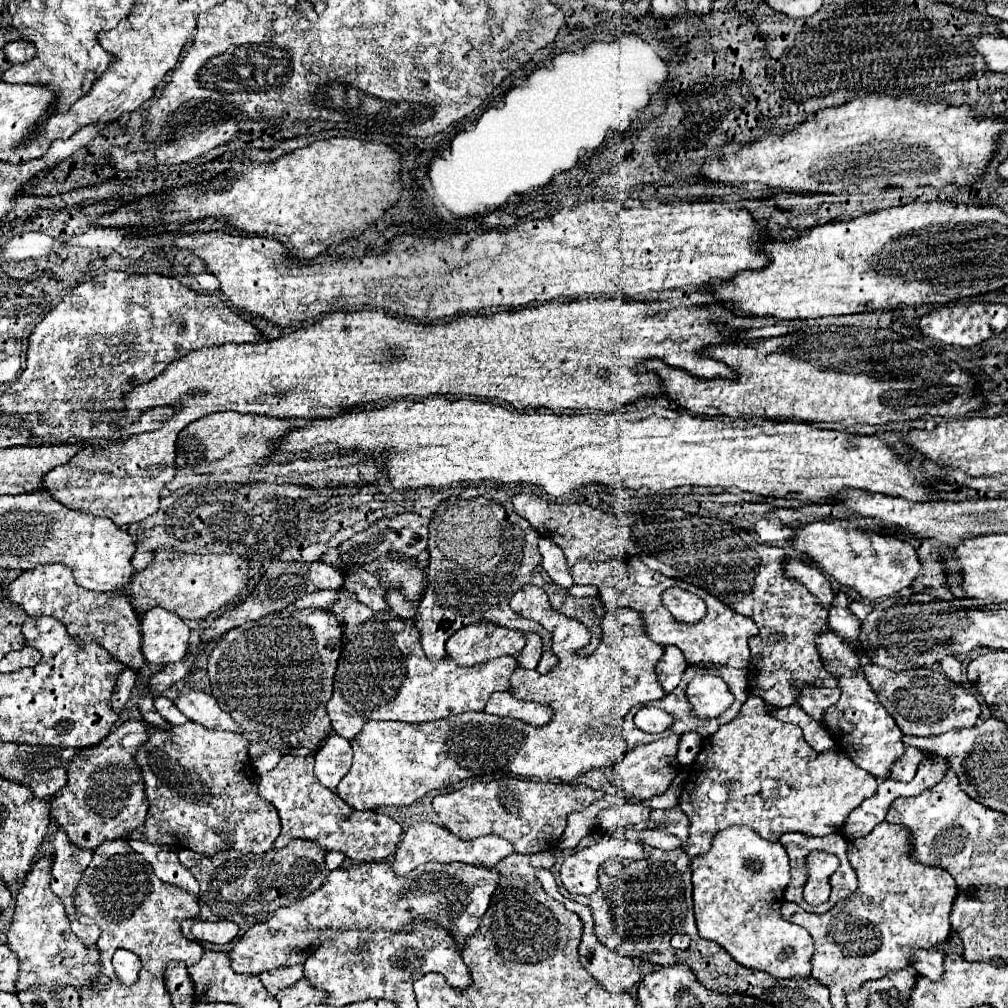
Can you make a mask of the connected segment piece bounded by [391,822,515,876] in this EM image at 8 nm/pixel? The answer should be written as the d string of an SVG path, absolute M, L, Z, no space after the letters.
M415 822L403 832L403 838L397 846L397 852L393 854L393 868L397 870L399 876L409 874L413 868L427 864L427 862L439 862L439 864L449 864L449 862L467 862L467 864L477 864L485 868L493 868L499 860L515 854L513 844L501 836L481 836L473 840L463 840L453 836L447 828L441 828L431 822Z

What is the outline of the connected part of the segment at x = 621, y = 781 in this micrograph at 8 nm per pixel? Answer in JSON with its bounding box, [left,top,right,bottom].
[611,736,681,800]

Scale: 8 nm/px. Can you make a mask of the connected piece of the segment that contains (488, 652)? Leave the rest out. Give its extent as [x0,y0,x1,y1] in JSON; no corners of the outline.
[447,622,523,666]

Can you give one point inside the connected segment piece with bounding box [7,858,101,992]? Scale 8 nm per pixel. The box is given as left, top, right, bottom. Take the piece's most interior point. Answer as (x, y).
(41, 936)

